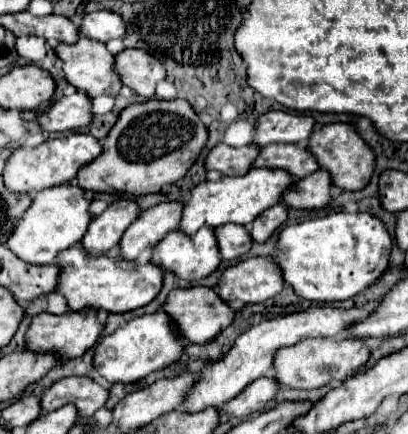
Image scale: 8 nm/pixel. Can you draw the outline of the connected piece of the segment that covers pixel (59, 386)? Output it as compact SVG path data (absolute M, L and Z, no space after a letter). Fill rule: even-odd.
M65 377L49 387L41 397L43 411L55 411L67 403L79 409L81 417L91 417L109 399L109 389L91 377Z

